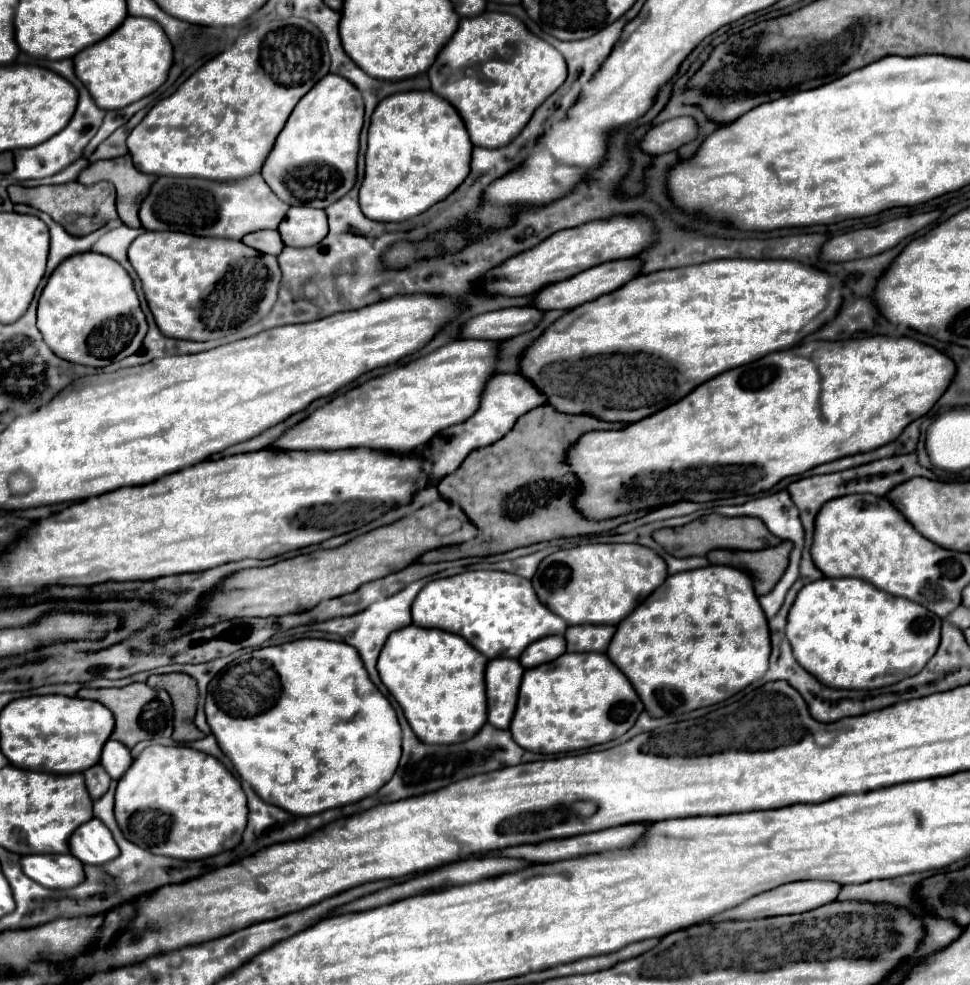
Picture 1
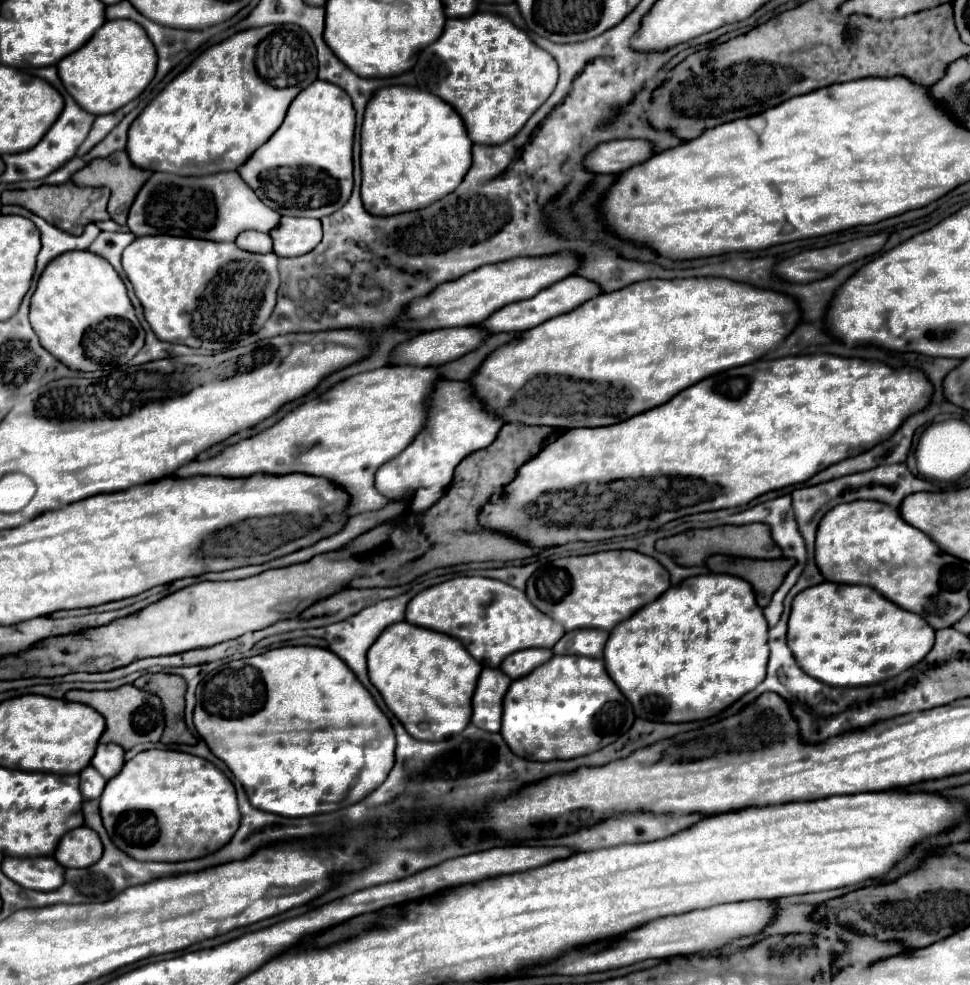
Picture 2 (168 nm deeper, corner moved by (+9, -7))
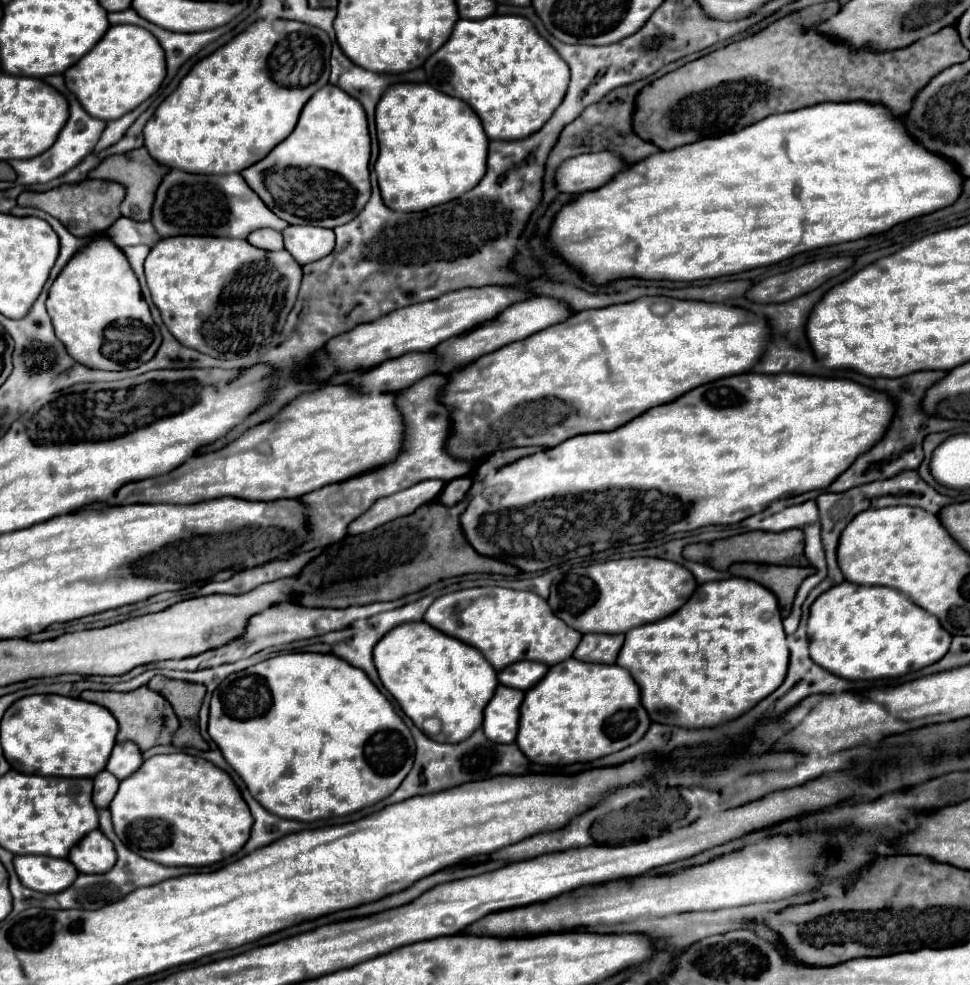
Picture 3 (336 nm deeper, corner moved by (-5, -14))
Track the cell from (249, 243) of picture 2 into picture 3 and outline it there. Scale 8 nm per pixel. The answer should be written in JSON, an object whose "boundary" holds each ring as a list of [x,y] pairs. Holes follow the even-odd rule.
{"boundary":[[[257,229],[257,231],[251,231],[247,241],[255,247],[261,247],[265,251],[277,251],[277,249],[283,249],[283,237],[279,231],[275,229]]]}

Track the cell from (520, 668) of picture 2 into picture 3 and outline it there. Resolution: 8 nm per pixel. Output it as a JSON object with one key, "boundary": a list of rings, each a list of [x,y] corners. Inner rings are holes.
{"boundary":[[[519,661],[519,663],[511,663],[503,671],[499,671],[499,683],[505,687],[527,691],[535,683],[539,683],[539,679],[543,679],[545,673],[547,673],[547,665],[543,665],[543,663]]]}

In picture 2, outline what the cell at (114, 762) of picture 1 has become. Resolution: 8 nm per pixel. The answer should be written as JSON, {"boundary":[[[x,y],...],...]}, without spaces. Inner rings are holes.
{"boundary":[[[99,744],[97,752],[91,760],[91,766],[105,778],[111,780],[113,776],[117,776],[125,764],[123,760],[125,750],[119,744]]]}

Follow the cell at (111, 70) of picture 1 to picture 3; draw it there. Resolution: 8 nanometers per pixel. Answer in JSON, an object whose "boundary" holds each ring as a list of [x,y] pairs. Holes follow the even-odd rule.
{"boundary":[[[111,25],[103,39],[65,73],[67,89],[97,119],[113,121],[151,97],[165,79],[165,55],[159,41],[143,27]]]}

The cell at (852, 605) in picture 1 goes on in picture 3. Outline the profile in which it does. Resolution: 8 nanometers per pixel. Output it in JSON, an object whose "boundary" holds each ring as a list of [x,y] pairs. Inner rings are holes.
{"boundary":[[[843,581],[831,591],[825,591],[817,597],[811,605],[809,621],[807,621],[807,635],[809,635],[809,651],[811,659],[819,663],[823,669],[841,675],[845,679],[889,679],[901,677],[911,671],[919,671],[935,661],[939,661],[951,645],[951,635],[943,629],[935,615],[923,611],[915,605],[905,593],[895,591],[891,587],[867,587]]]}

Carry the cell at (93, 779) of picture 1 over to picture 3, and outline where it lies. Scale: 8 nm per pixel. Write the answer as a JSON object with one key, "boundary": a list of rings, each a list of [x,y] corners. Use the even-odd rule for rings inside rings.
{"boundary":[[[101,771],[93,777],[95,787],[93,787],[93,805],[97,809],[105,809],[109,807],[117,787],[119,787],[119,779],[115,775],[111,775],[109,771]]]}

